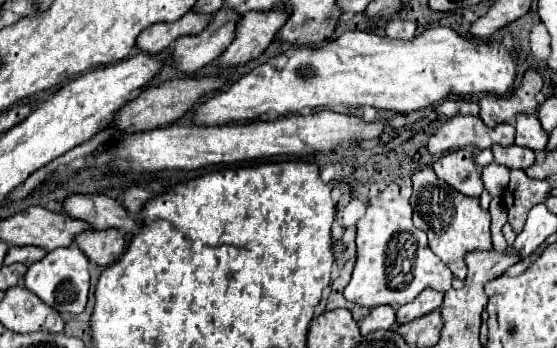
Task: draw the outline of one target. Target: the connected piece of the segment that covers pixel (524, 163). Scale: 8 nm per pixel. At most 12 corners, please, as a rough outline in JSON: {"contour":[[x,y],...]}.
{"contour":[[495,145],[495,163],[527,169],[535,153],[527,147]]}

